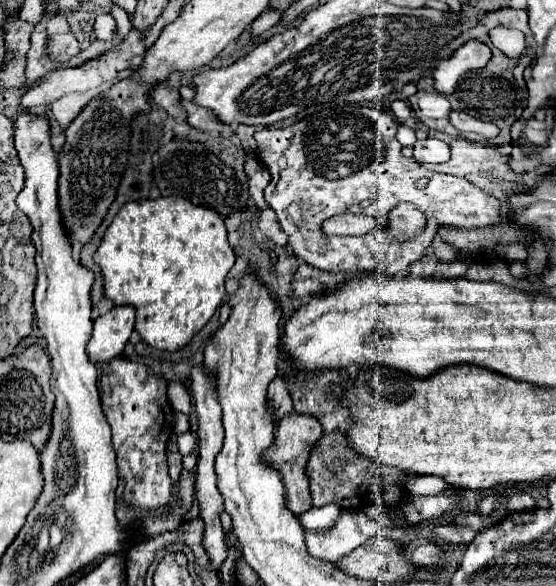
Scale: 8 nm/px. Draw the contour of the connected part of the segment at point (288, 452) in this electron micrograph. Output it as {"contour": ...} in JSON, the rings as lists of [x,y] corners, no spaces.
{"contour":[[[286,415],[286,419],[278,421],[276,425],[276,441],[274,445],[266,451],[266,459],[274,463],[274,467],[282,473],[284,485],[286,485],[286,497],[288,497],[288,509],[292,509],[296,515],[302,515],[312,509],[312,497],[310,497],[310,487],[308,487],[308,477],[306,477],[306,461],[310,447],[322,437],[322,425],[318,419],[312,415]]]}

